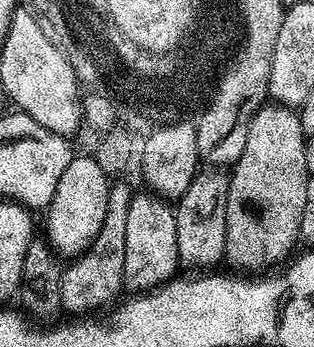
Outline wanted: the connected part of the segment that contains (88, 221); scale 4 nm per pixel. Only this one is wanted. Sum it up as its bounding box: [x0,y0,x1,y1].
[46,156,109,256]

